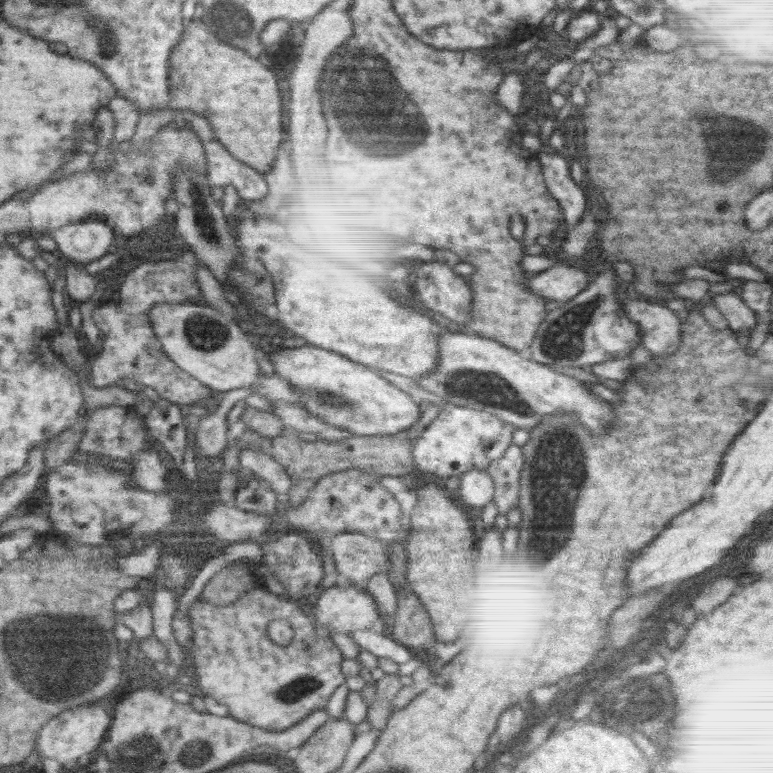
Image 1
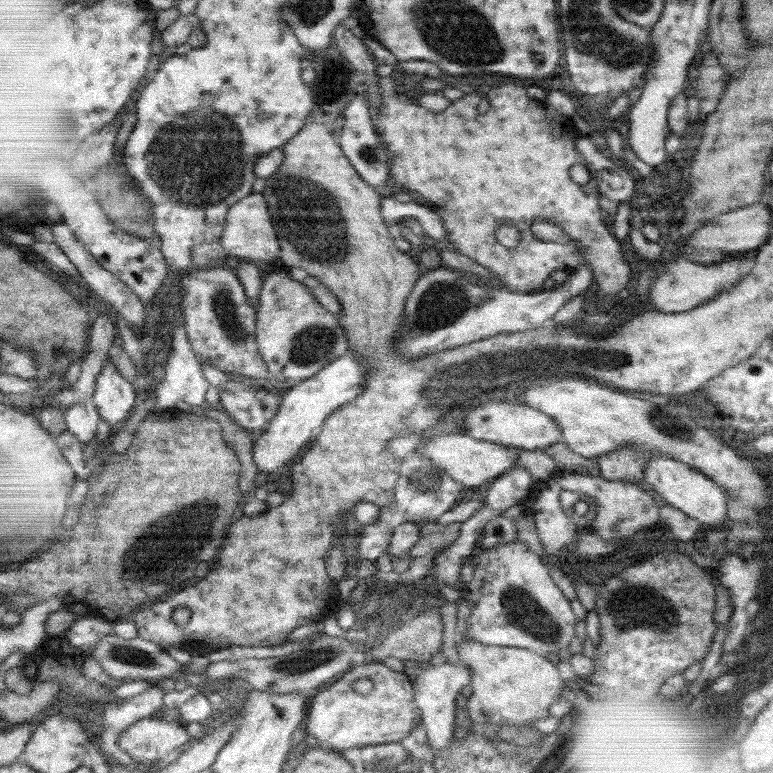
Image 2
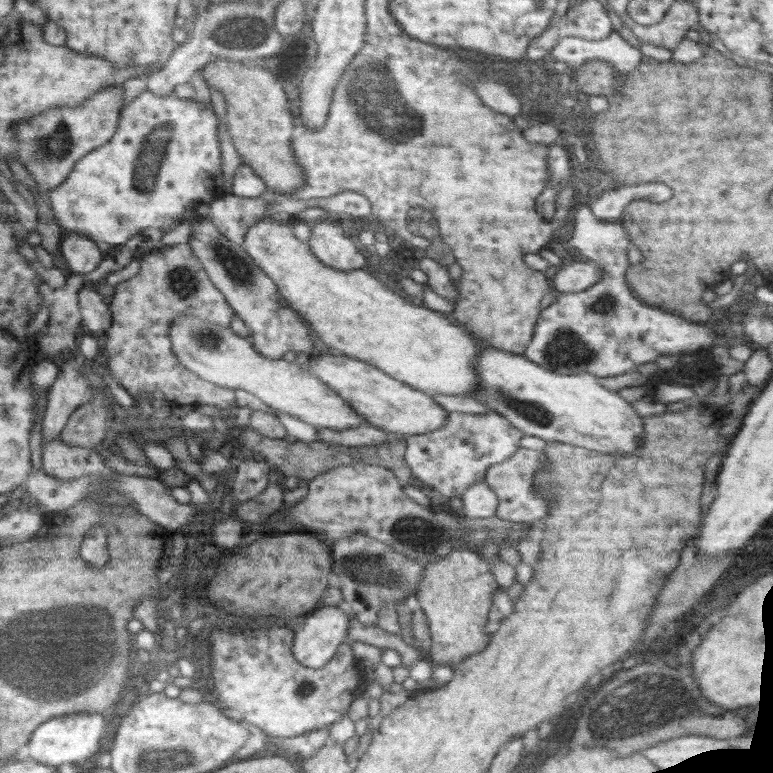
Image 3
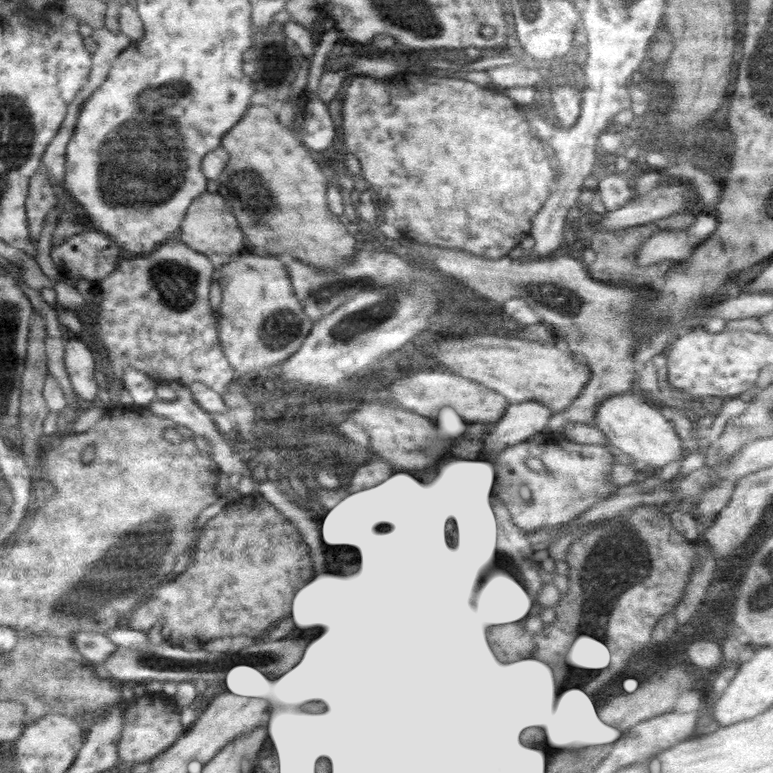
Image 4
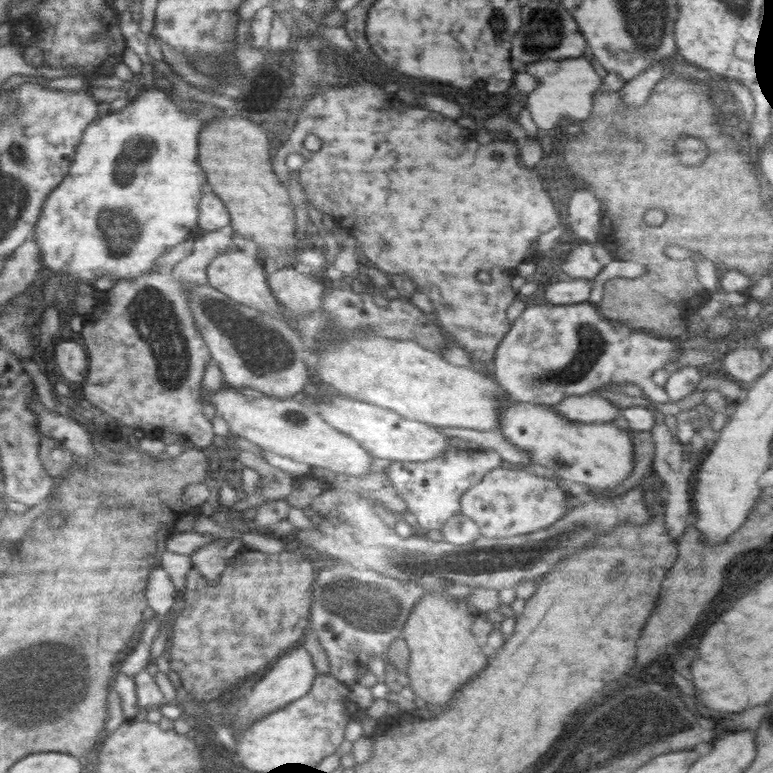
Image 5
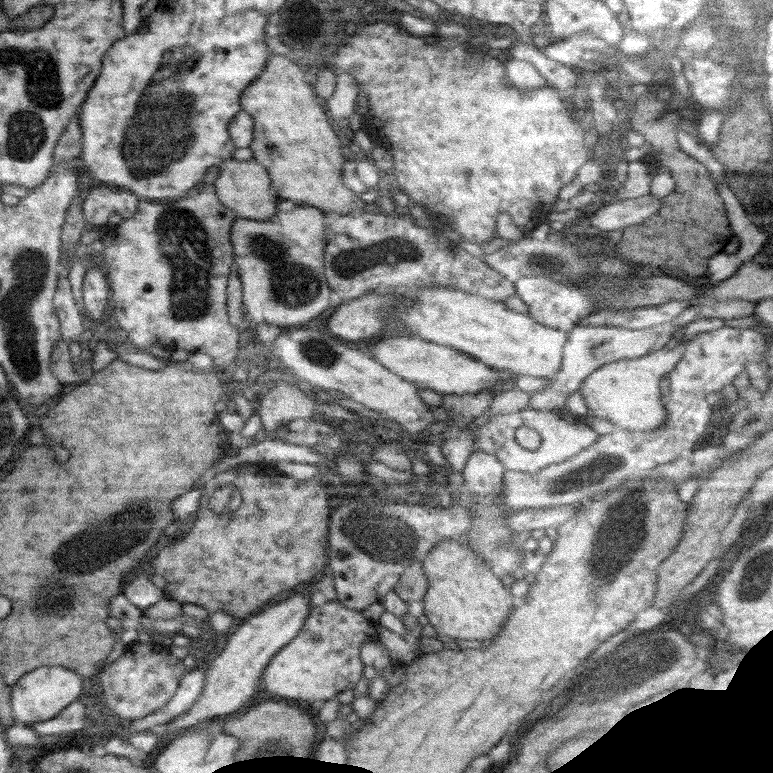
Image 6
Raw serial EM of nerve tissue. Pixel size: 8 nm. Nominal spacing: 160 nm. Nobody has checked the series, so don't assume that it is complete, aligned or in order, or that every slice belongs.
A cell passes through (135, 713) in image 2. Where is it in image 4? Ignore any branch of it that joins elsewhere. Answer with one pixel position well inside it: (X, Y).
(100, 754)

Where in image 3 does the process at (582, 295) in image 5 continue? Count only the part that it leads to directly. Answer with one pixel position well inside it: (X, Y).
(577, 276)

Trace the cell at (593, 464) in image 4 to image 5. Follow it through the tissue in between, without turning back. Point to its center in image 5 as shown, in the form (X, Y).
(509, 503)

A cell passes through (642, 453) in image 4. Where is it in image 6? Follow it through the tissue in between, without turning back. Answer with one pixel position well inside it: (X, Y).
(628, 393)

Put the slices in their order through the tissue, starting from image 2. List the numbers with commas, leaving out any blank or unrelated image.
2, 4, 6, 5, 3, 1

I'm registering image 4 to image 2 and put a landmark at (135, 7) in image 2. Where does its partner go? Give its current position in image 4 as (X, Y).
(79, 7)

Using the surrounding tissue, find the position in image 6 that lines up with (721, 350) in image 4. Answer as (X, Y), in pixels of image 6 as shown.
(740, 343)

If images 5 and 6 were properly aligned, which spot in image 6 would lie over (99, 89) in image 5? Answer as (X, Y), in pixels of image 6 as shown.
(125, 7)

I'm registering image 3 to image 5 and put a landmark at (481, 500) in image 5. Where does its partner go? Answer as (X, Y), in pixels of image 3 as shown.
(508, 477)

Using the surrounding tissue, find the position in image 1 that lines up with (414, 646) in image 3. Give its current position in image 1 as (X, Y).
(414, 646)

